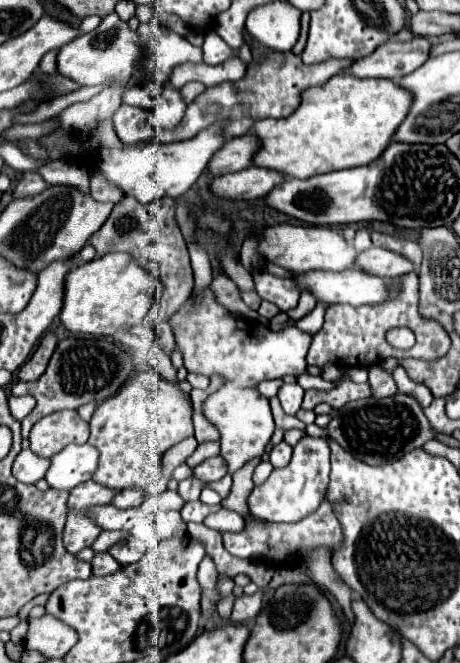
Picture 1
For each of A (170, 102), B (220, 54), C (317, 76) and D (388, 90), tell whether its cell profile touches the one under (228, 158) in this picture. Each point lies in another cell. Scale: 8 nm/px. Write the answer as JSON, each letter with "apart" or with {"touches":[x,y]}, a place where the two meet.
{"A":"apart","B":"apart","C":{"touches":[240,135]},"D":{"touches":[260,145]}}

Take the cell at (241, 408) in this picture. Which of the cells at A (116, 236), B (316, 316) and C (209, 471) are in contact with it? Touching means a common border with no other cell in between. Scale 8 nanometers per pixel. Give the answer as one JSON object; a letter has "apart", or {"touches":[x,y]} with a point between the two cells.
{"A":{"touches":[185,303]},"B":{"touches":[302,330]},"C":{"touches":[225,463]}}

